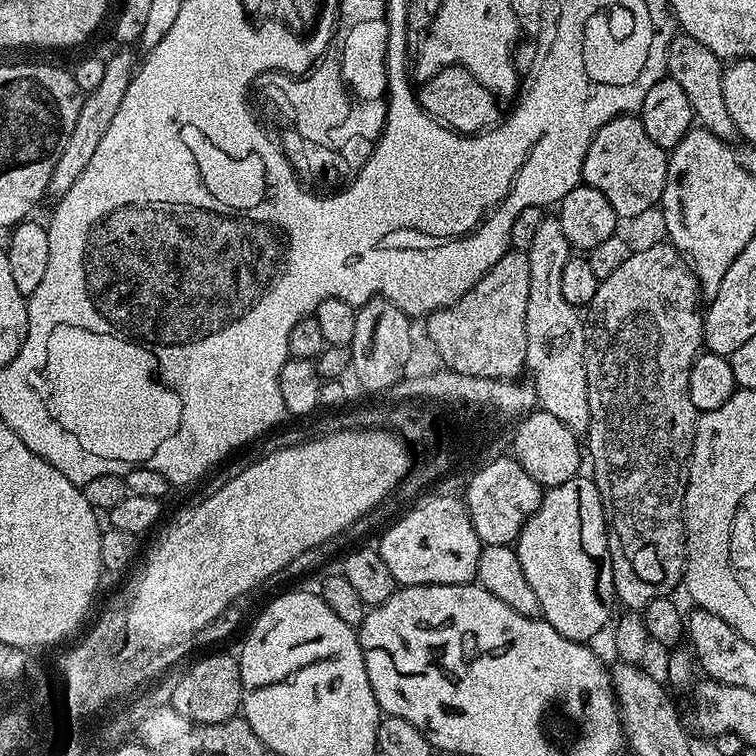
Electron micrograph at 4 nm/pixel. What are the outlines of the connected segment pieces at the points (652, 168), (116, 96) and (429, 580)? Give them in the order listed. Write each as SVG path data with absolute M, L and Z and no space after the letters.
M639 115L616 116L592 135L582 166L582 180L603 194L617 217L631 218L659 205L666 186L668 158L669 153L646 134Z
M120 51L124 52L116 52L112 57L104 60L102 82L80 101L78 119L74 121L74 130L70 130L70 138L66 138L66 150L62 150L62 158L58 158L58 166L54 166L54 174L50 174L47 191L49 197L59 198L66 195L70 186L78 182L78 177L82 175L82 170L86 170L86 165L89 164L90 157L94 155L94 150L98 150L98 142L102 142L102 137L106 135L110 122L114 122L114 114L118 114L118 106L122 106L122 98L130 86L138 67L138 60L128 53L131 51Z
M436 496L412 508L397 524L384 532L378 543L382 562L386 562L397 585L471 584L476 580L481 542L470 522L468 505L456 496Z

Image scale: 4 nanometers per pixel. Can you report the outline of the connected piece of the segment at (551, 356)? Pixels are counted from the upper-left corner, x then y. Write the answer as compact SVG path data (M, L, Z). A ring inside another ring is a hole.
M545 215L542 222L538 222L538 230L534 233L534 238L530 241L527 248L528 261L530 262L530 298L526 298L526 372L532 375L530 384L537 390L537 402L543 411L554 414L554 418L558 418L558 422L562 422L568 429L577 434L587 433L590 426L590 400L588 398L588 383L586 382L586 370L584 369L584 334L586 331L585 321L582 319L581 313L574 307L570 306L570 302L566 302L566 298L562 298L562 269L566 267L569 256L573 255L574 249L566 242L566 234L562 234L562 226L559 219L555 215Z

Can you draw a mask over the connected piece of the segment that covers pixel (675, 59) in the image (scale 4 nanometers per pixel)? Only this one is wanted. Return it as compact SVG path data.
M684 33L673 35L667 48L667 75L669 79L678 82L682 90L689 99L692 113L701 127L713 133L716 137L730 140L737 135L733 119L729 117L726 110L726 102L722 97L721 78L723 76L724 64L721 57L714 54L698 42L696 38L691 38Z

